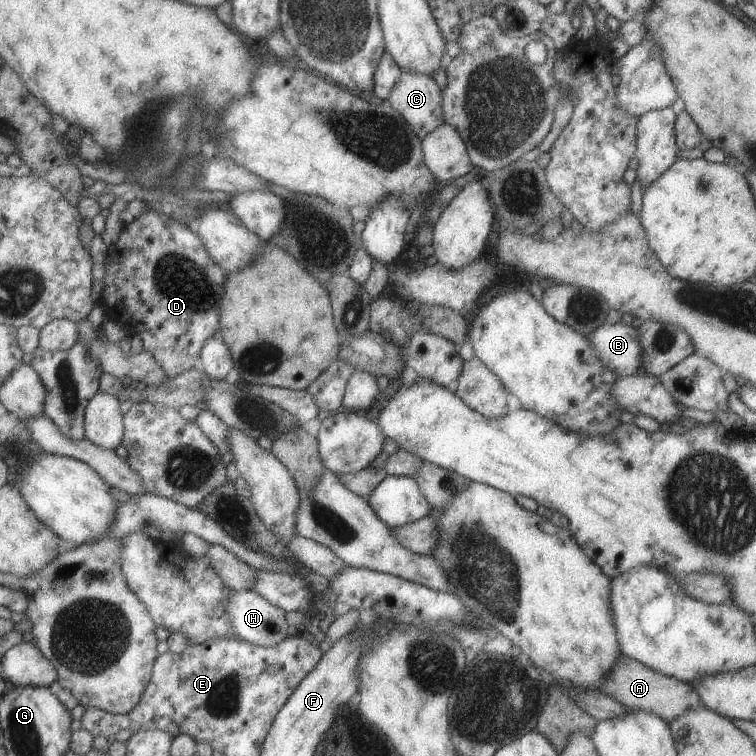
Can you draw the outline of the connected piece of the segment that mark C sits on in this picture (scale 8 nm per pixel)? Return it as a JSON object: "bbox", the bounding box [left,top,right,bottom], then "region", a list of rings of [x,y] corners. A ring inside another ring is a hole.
{"bbox":[386,70,443,139],"region":[[[402,70],[386,101],[420,139],[443,124],[440,89],[427,74]]]}

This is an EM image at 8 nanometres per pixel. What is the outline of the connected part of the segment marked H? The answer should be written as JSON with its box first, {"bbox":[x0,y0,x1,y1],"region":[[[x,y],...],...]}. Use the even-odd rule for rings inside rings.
{"bbox":[225,591,293,647],"region":[[[231,591],[231,596],[225,600],[225,614],[229,616],[229,622],[237,637],[255,646],[270,647],[277,646],[283,638],[287,638],[293,630],[289,628],[285,620],[285,611],[273,606],[259,594],[250,591]]]}

